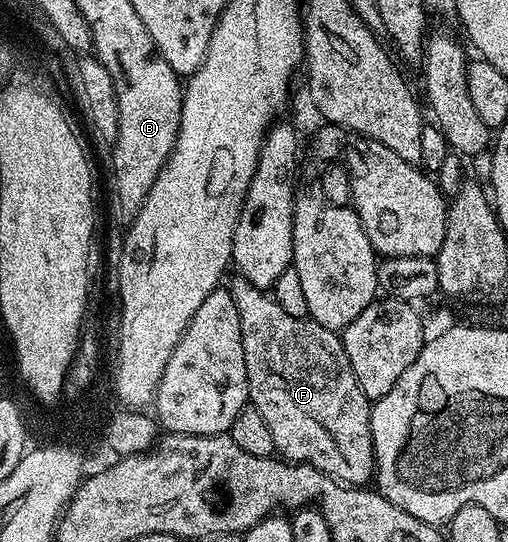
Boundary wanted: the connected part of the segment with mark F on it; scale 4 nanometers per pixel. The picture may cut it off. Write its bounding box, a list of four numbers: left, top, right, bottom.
[230,276,376,486]

